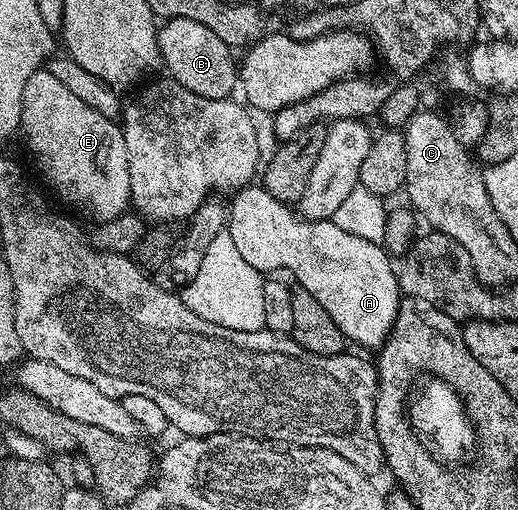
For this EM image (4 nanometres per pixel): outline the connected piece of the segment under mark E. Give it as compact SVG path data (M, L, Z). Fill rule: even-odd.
M38 70L26 78L20 128L49 186L66 203L89 212L96 222L113 220L129 207L130 170L121 125L98 114L98 110L90 110L90 106L86 106L78 94L66 90L54 74Z

